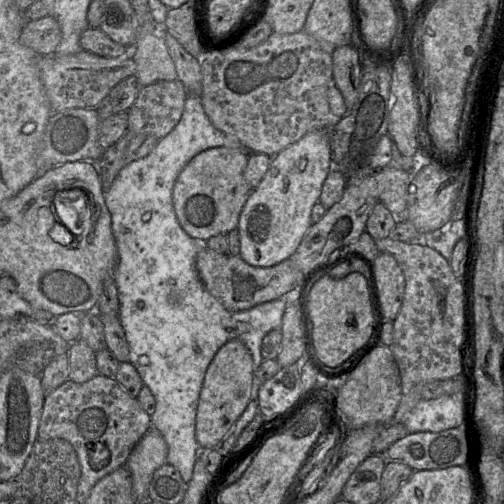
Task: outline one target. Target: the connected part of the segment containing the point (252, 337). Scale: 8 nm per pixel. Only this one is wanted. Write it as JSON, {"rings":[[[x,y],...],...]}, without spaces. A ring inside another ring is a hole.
{"rings":[[[188,93],[184,111],[174,129],[160,139],[146,157],[123,167],[104,194],[111,215],[112,233],[117,250],[114,280],[118,290],[118,315],[129,344],[129,362],[135,366],[143,385],[151,390],[156,400],[155,411],[151,415],[151,428],[157,430],[165,439],[168,447],[166,461],[179,471],[186,483],[192,478],[200,451],[195,437],[196,413],[209,364],[228,341],[240,340],[252,355],[254,374],[251,400],[257,400],[261,383],[256,377],[256,371],[263,362],[262,340],[270,331],[281,329],[286,309],[286,297],[280,297],[247,311],[229,311],[207,291],[198,275],[196,257],[199,243],[181,227],[173,207],[172,190],[179,173],[190,160],[202,151],[214,147],[242,149],[248,152],[235,136],[213,126],[205,114],[200,95]]]}

